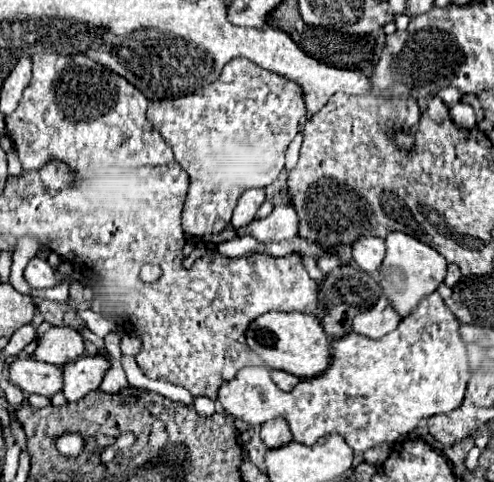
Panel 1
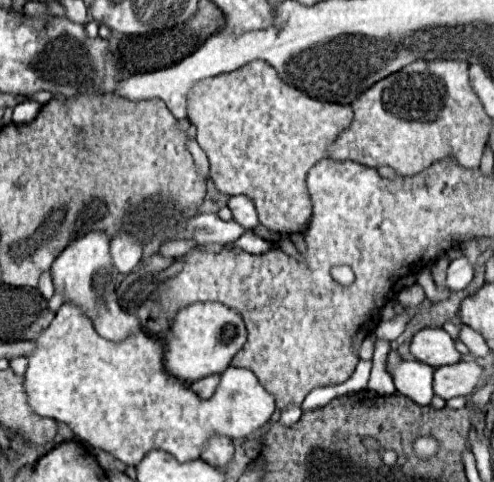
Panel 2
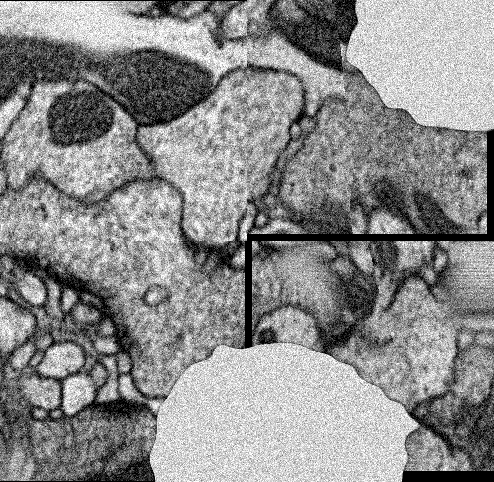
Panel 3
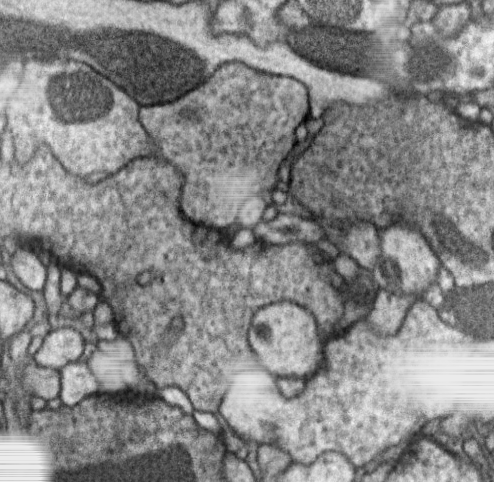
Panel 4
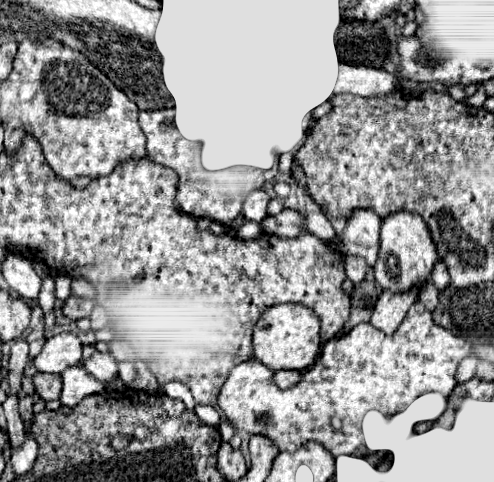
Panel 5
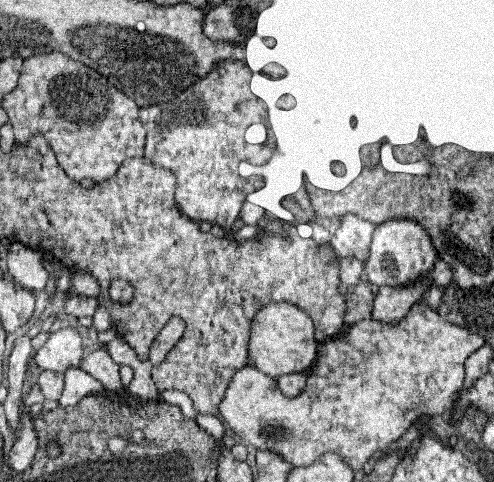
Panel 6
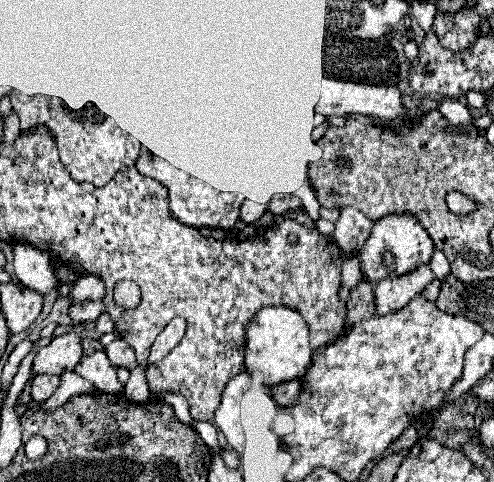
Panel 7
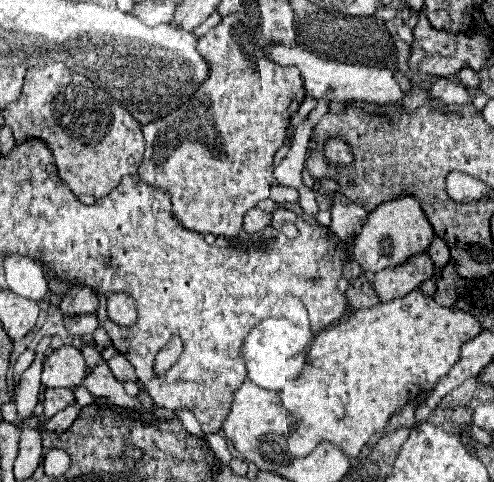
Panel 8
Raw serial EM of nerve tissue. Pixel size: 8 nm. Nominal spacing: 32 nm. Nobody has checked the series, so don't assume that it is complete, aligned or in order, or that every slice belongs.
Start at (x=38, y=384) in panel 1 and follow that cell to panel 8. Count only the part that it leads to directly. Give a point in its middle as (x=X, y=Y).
(x=57, y=400)

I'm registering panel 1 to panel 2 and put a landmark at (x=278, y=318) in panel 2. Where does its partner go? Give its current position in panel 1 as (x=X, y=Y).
(x=212, y=318)

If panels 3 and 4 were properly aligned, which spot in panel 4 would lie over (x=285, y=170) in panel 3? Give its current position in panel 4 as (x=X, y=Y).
(x=293, y=168)

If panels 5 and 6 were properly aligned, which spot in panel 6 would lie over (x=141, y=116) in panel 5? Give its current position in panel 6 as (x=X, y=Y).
(x=141, y=113)

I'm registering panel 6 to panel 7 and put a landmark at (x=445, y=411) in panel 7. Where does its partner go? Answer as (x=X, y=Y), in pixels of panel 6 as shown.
(x=444, y=411)

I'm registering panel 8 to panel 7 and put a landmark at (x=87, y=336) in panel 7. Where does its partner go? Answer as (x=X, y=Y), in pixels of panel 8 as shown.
(x=87, y=348)

